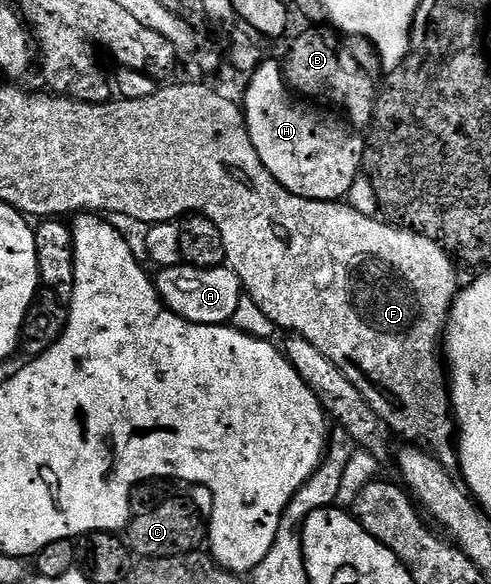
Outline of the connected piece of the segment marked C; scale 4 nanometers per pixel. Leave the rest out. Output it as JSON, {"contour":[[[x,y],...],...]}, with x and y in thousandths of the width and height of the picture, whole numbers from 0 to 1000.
{"contour":[[[369,824],[283,827],[265,846],[261,935],[275,952],[289,957],[387,950],[422,928],[434,877],[432,844],[405,827]]]}

